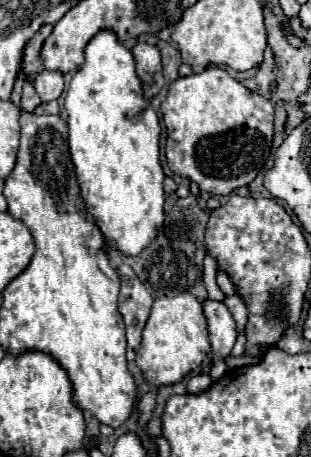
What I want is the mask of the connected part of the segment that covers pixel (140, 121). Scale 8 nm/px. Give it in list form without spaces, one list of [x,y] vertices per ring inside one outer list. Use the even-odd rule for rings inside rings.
[[[100,31],[84,51],[86,61],[72,77],[66,91],[68,113],[68,147],[80,185],[80,197],[86,203],[86,211],[94,217],[102,231],[106,251],[120,251],[124,255],[140,255],[164,227],[164,171],[160,165],[160,121],[150,101],[142,93],[142,85],[136,77],[132,53],[110,31]]]

